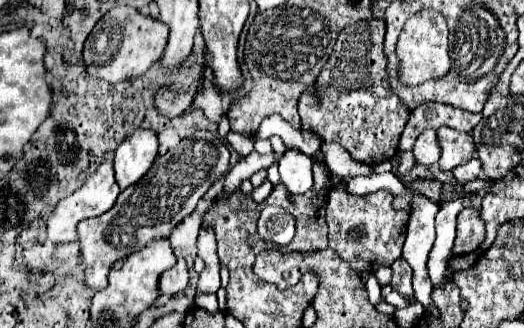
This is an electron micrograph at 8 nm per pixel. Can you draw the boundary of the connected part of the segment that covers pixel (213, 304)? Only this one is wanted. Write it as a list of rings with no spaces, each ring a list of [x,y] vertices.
[[[216,294],[198,296],[194,302],[196,302],[196,306],[200,306],[200,308],[208,308],[210,312],[218,312],[218,310],[220,310],[220,308],[218,308],[218,298],[216,298]]]

